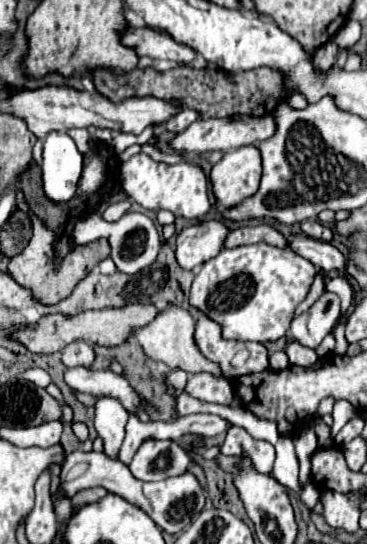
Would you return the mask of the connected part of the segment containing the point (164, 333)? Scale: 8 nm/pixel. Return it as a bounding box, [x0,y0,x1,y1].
[132,306,220,376]

